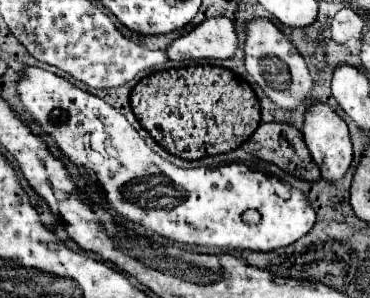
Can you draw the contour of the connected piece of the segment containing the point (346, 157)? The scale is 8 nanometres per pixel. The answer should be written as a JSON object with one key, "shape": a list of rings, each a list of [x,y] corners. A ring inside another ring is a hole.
{"shape":[[[318,102],[318,104],[312,104],[306,110],[302,134],[304,134],[306,146],[308,146],[314,162],[318,162],[318,166],[320,166],[322,178],[340,180],[346,174],[346,170],[348,170],[348,166],[352,162],[352,142],[350,142],[346,122],[334,112],[334,108],[330,104]]]}

